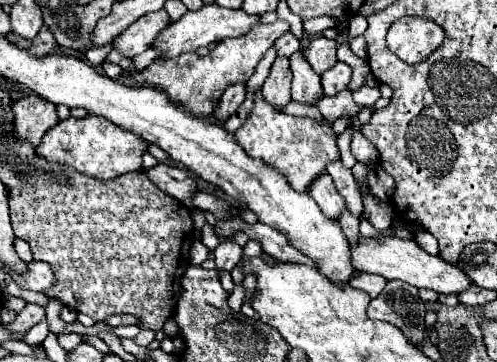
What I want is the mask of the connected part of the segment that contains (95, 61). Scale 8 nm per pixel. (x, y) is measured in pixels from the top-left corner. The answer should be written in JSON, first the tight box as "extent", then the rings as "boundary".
{"extent":[85,42,112,67],"boundary":[[[110,42],[110,44],[106,44],[106,46],[102,48],[90,49],[85,53],[85,58],[91,66],[96,67],[104,62],[105,57],[112,50],[112,48],[112,42]]]}

